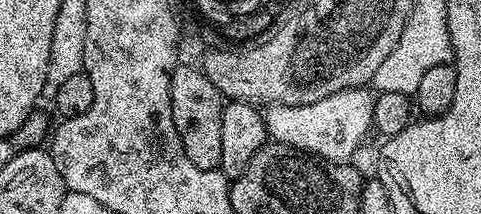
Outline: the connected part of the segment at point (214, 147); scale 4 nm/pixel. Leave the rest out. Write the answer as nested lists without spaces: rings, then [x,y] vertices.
[[[178,65],[175,68],[171,74],[172,118],[184,145],[185,156],[201,171],[216,171],[220,168],[220,117],[223,106],[224,96],[197,66]]]

